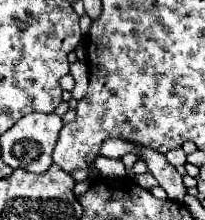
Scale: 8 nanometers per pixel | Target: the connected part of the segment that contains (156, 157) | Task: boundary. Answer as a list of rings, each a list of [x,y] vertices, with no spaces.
[[[142,147],[140,157],[146,161],[150,173],[156,177],[156,181],[160,183],[160,187],[168,193],[168,199],[182,203],[184,195],[188,191],[186,191],[186,185],[182,183],[182,175],[176,171],[176,167],[170,165],[162,153],[152,151],[148,147]]]

